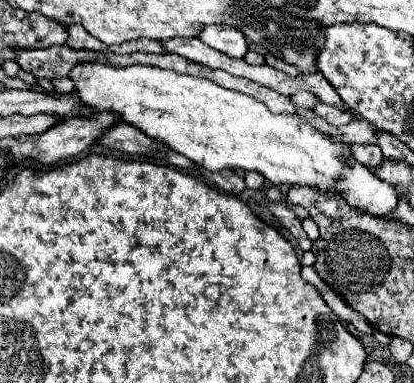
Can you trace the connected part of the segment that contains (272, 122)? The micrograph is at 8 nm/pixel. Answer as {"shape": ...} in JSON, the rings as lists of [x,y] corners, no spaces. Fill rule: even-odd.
{"shape":[[[78,63],[68,77],[74,81],[74,91],[84,105],[96,111],[116,111],[122,121],[208,171],[240,167],[262,173],[274,185],[312,185],[324,193],[340,193],[352,207],[386,219],[398,205],[396,189],[368,173],[352,157],[346,143],[332,141],[312,129],[306,119],[274,115],[254,97],[222,89],[208,79],[150,65],[118,69],[102,63]]]}

